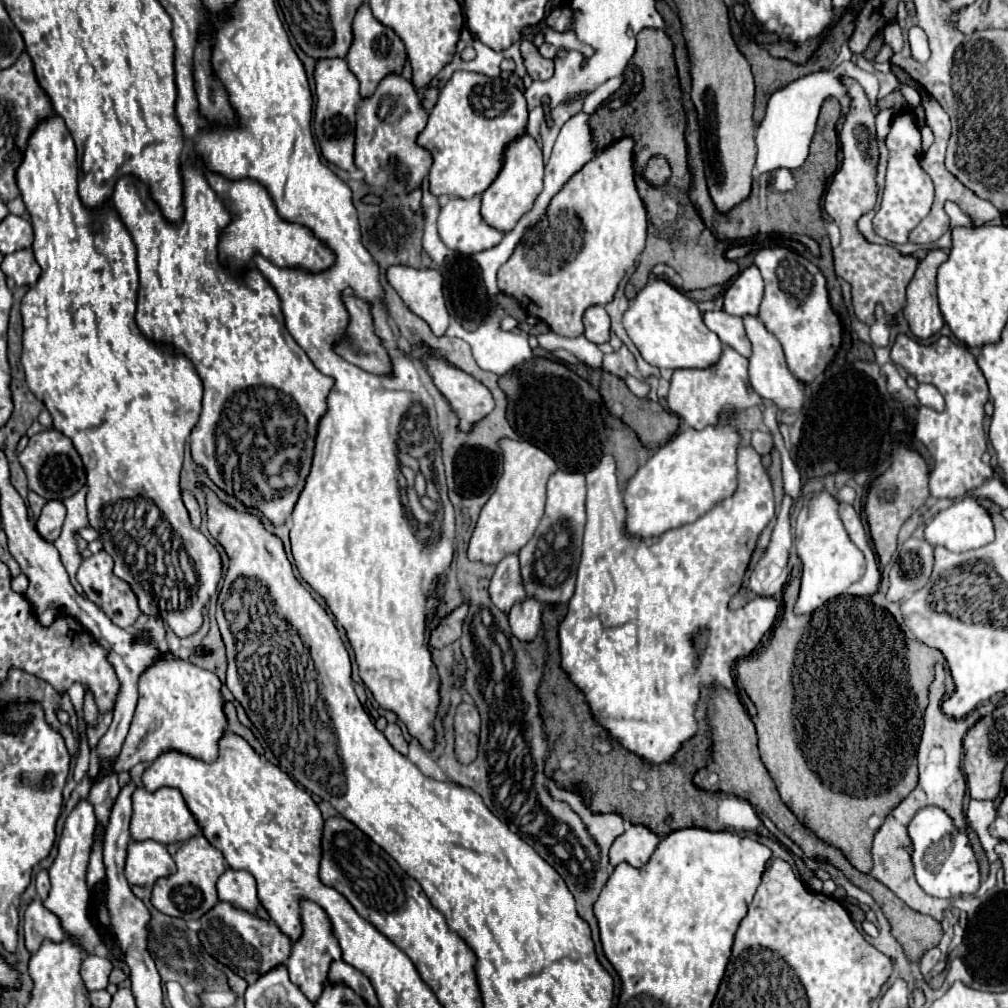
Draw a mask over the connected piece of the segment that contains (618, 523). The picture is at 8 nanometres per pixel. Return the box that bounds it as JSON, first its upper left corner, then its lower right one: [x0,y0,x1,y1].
[558,445,779,765]

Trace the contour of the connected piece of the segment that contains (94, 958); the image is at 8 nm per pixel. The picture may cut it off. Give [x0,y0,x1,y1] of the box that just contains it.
[80,955,112,991]

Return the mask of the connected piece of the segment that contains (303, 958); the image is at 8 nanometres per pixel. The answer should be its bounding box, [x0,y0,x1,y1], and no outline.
[286,901,340,1003]

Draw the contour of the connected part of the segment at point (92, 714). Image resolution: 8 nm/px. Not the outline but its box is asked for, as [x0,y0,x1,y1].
[84,687,98,725]

